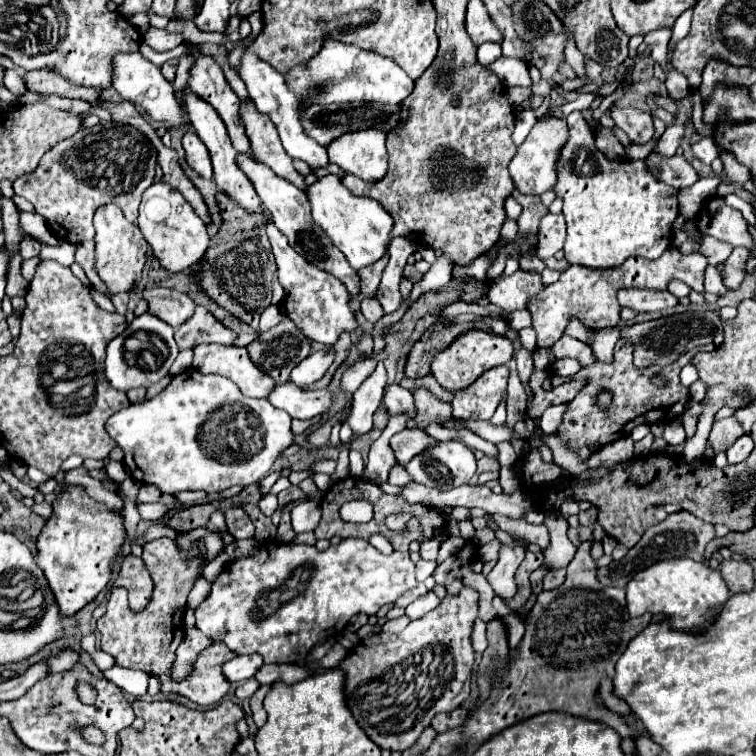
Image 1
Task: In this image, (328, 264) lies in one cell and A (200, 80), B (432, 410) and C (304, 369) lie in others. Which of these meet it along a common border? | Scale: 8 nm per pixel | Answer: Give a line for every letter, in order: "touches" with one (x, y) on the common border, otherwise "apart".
A: touches (246, 154)
B: apart
C: apart

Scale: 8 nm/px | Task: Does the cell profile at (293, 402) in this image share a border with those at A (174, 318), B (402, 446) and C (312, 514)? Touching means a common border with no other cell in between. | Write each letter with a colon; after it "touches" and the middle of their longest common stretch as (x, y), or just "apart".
A: apart
B: apart
C: apart

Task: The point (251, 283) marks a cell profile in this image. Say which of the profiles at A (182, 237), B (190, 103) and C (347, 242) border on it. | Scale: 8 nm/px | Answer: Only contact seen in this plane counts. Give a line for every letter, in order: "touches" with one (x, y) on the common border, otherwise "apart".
A: touches (205, 250)
B: touches (238, 205)
C: apart

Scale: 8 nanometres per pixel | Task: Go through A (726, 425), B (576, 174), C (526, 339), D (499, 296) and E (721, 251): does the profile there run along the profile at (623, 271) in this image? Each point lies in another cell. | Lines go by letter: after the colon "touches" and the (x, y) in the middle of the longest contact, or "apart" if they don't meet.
A: apart
B: touches (622, 263)
C: touches (536, 335)
D: touches (534, 296)
E: touches (704, 256)

